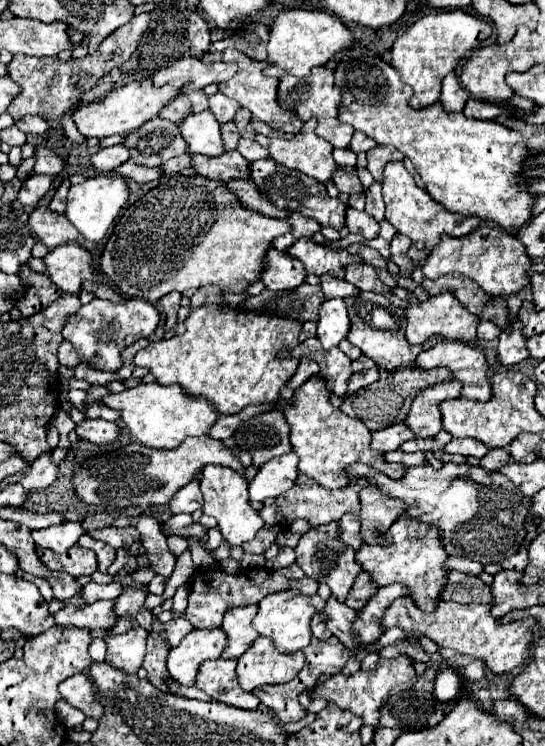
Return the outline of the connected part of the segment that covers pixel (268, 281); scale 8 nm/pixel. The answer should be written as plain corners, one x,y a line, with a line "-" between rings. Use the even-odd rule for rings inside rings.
270,249
268,257
266,257
266,271
262,273
262,283
270,289
270,291
288,291
288,289
296,289
298,285
304,283
306,275
304,273
304,265
300,265
300,261
296,261
294,257
288,257
288,253

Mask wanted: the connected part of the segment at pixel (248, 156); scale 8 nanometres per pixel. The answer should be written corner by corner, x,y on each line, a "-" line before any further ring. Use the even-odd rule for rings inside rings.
240,139
238,151
240,151
240,155
242,155
248,163
258,161
258,159
268,159
268,157
270,157
268,149
264,149
262,145
258,145
256,141
250,141
250,139

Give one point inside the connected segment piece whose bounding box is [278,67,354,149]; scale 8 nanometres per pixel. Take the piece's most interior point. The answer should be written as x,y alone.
316,96

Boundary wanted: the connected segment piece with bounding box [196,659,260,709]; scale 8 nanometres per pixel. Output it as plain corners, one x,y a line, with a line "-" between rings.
212,659
202,663
196,687
206,691
220,703
234,705
240,709
256,709
260,699
254,693
242,691
236,675
236,659

